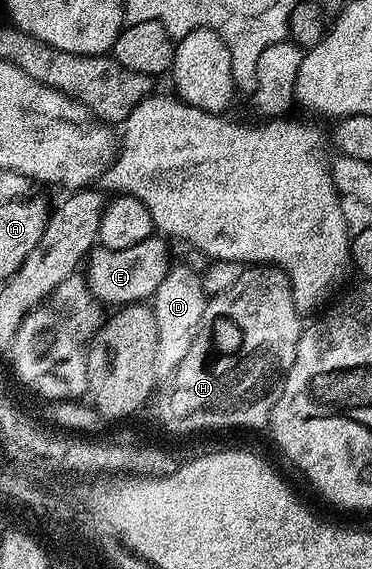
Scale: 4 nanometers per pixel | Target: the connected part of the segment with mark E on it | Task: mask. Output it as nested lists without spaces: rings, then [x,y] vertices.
[[[151,236],[148,240],[140,240],[140,244],[132,244],[132,248],[91,250],[84,262],[84,277],[91,295],[97,301],[99,298],[107,302],[110,308],[142,304],[153,299],[160,280],[164,280],[172,265],[170,250],[166,245],[165,237]]]

